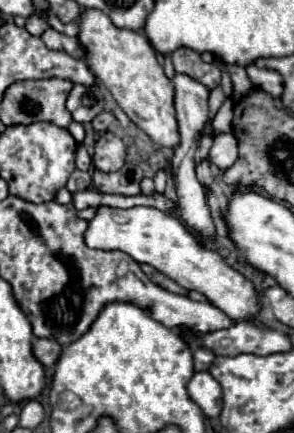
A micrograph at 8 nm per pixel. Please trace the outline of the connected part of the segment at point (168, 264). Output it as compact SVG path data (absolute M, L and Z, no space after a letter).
M101 205L97 215L89 221L85 243L93 249L119 249L131 255L137 263L155 267L181 287L203 293L211 305L221 309L233 321L255 319L263 309L257 289L247 277L229 267L215 249L209 249L205 243L201 243L201 239L197 239L197 235L181 219L155 207L115 209Z

